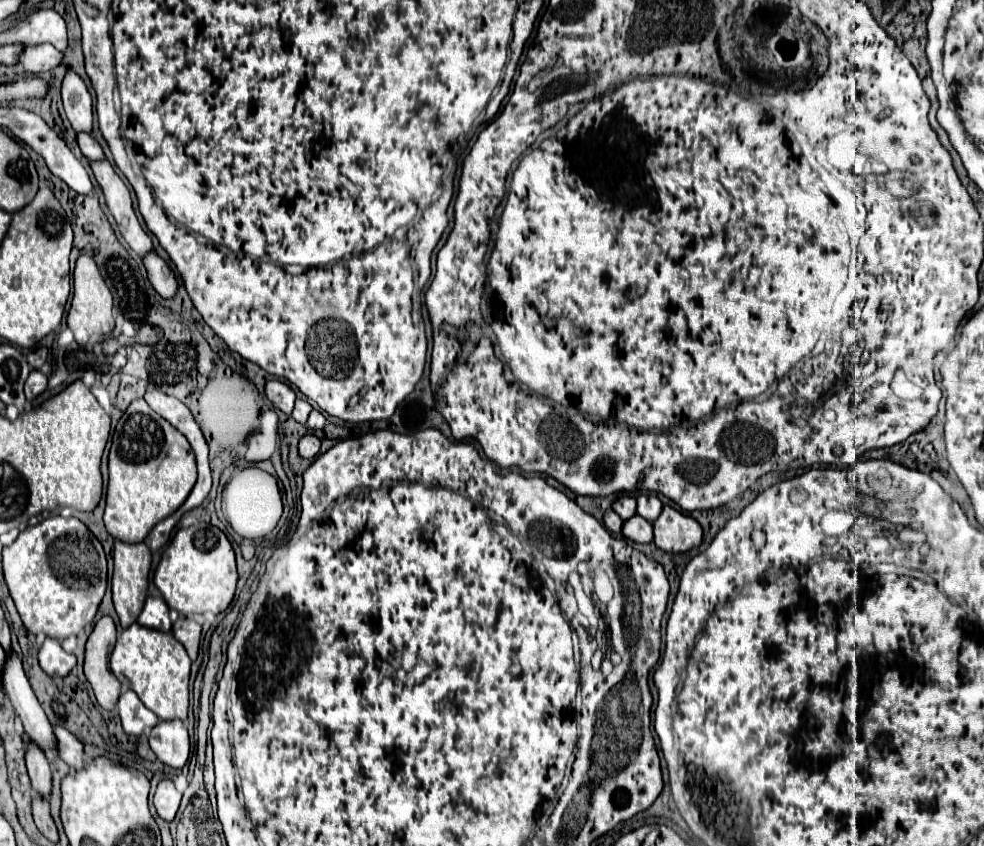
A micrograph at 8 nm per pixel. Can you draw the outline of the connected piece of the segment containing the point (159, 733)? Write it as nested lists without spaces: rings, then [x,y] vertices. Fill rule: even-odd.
[[[180,719],[160,721],[150,731],[150,747],[162,763],[174,769],[184,767],[184,763],[190,757],[186,725]]]

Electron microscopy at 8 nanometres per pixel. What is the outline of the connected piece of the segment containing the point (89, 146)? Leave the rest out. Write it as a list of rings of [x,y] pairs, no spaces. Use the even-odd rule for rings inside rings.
[[[78,133],[78,145],[80,145],[80,151],[88,159],[104,159],[102,147],[98,145],[98,141],[94,141],[94,137],[90,133]]]

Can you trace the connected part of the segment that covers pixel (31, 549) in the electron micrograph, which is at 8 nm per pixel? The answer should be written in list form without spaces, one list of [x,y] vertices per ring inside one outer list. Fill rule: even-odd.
[[[52,517],[34,527],[28,527],[12,545],[4,547],[2,561],[10,597],[14,599],[22,623],[30,633],[44,633],[54,639],[66,639],[70,635],[78,635],[84,625],[92,623],[106,591],[106,557],[100,541],[88,531],[82,521],[74,517]]]

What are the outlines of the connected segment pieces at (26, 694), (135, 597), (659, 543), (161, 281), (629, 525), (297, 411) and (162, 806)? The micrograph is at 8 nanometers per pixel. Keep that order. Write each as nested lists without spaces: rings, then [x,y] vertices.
[[[16,653],[12,655],[12,661],[6,661],[4,691],[24,727],[24,733],[36,745],[40,745],[40,749],[54,749],[56,739],[52,733],[52,725],[32,691]]]
[[[114,543],[112,597],[120,625],[130,627],[146,599],[152,553],[144,543]]]
[[[664,505],[660,517],[654,521],[654,543],[656,543],[656,547],[660,547],[662,551],[668,551],[668,553],[684,553],[702,543],[702,527],[694,517],[678,511],[670,505]]]
[[[150,251],[142,257],[144,261],[144,267],[148,271],[148,281],[152,283],[152,287],[164,297],[174,297],[176,293],[176,277],[172,273],[172,269],[168,267],[168,263],[156,253],[156,251]]]
[[[634,515],[624,521],[622,535],[636,543],[650,543],[652,541],[652,525],[644,521],[640,515]]]
[[[296,399],[296,407],[294,407],[294,411],[292,411],[292,417],[294,417],[298,423],[306,423],[310,411],[312,411],[312,405],[310,405],[308,401]]]
[[[162,779],[158,783],[158,789],[154,793],[154,805],[162,819],[166,819],[166,821],[174,819],[180,799],[182,799],[182,793],[174,787],[174,783],[170,779]]]

